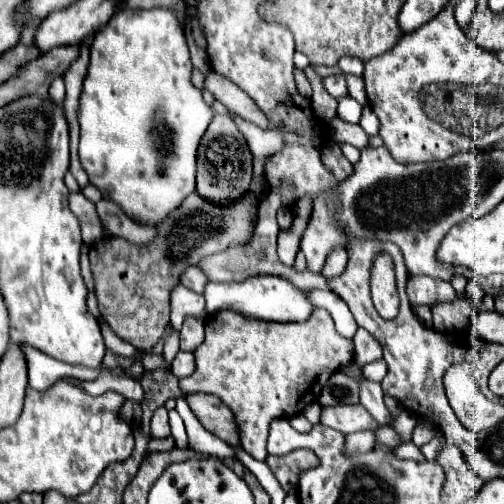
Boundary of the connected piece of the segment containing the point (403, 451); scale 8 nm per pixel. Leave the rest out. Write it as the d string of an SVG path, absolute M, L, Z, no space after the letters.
M400 444L400 446L396 446L394 450L390 450L390 454L392 456L396 456L396 458L408 458L408 460L424 460L424 456L422 456L422 452L418 450L418 446L414 446L414 444Z

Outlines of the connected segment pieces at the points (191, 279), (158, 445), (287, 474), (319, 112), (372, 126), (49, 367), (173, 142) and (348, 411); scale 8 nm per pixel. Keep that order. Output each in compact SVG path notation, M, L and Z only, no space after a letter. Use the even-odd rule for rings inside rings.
M196 266L186 268L180 276L182 276L182 278L180 278L180 284L182 284L182 286L186 286L186 288L198 292L198 294L204 292L204 286L206 286L208 278L206 278L206 276L196 268Z
M168 436L168 438L152 438L146 452L154 452L154 450L172 450L172 448L174 448L174 438L172 438L172 436Z
M298 448L298 450L292 450L292 452L284 454L284 456L268 456L266 464L270 466L272 474L276 476L276 480L280 482L280 486L288 494L288 492L298 490L300 474L304 470L316 468L320 462L318 462L318 458L312 450Z
M312 66L304 68L302 72L306 74L306 78L310 80L312 90L314 90L312 100L310 100L310 106L312 106L314 114L318 116L318 120L322 120L322 122L326 124L326 122L336 114L336 104L338 104L338 102L336 102L336 98L334 98L334 96L330 96L330 94L326 92L326 88L322 86L320 76L314 72L314 68L312 68Z
M366 104L364 106L364 110L362 110L362 118L360 118L360 126L364 128L364 132L368 134L368 136L376 136L378 134L378 118L376 118L376 114L372 112L372 108Z
M22 346L26 364L28 364L28 386L36 390L50 388L56 380L60 378L80 378L80 380L96 380L100 376L98 370L88 370L84 366L72 366L58 362L54 358L48 358L44 352L32 348L32 346Z
M168 8L120 10L102 26L90 44L90 64L82 82L78 104L80 162L104 200L114 202L122 212L142 226L162 224L182 200L196 190L198 146L212 121L212 108L192 84L192 62L184 30ZM160 150L170 150L172 160L164 164Z
M342 404L332 408L322 408L320 424L330 426L342 434L378 428L376 420L372 420L372 414L362 404Z

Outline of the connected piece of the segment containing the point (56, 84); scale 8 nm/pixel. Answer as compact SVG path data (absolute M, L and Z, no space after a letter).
M58 76L58 78L52 82L52 86L50 86L50 98L52 98L54 104L62 104L64 94L66 94L66 90L64 90L64 80Z

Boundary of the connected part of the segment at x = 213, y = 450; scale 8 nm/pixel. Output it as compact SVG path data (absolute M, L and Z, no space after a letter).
M181 396L176 399L177 412L182 416L184 424L186 424L186 432L188 432L188 446L192 450L198 450L198 452L208 452L208 454L214 454L218 458L234 458L234 450L232 446L228 446L224 440L216 438L214 434L206 432L206 428L202 424L198 424L196 416L192 414L190 406L185 397Z

